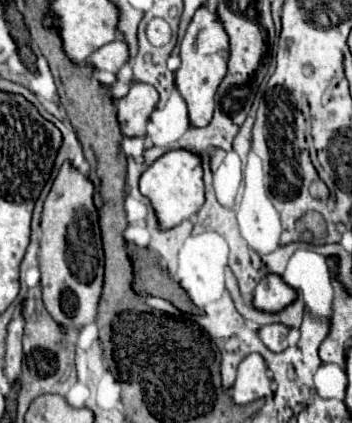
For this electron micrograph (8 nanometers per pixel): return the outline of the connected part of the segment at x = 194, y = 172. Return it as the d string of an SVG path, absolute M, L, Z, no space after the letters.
M173 149L173 151L165 153L141 175L139 189L145 197L151 199L151 205L155 207L159 225L163 229L171 229L171 227L179 225L183 219L191 219L205 201L201 157L189 149Z

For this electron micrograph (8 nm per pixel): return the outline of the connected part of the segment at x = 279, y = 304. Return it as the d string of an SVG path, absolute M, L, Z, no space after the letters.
M269 273L265 275L259 285L253 291L253 305L261 311L269 311L269 313L277 313L283 307L287 307L289 303L293 303L297 297L295 289L289 287L279 275Z

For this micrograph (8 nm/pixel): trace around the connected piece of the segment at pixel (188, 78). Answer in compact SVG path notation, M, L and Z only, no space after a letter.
M201 5L187 27L187 33L181 43L181 67L175 73L175 85L181 97L187 101L189 119L195 127L205 127L213 117L213 97L217 93L219 83L227 73L229 61L229 35L217 13L209 11L207 5Z

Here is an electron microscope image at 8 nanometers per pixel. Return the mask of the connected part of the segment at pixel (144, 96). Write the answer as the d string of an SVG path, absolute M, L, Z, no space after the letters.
M133 83L129 93L117 101L117 115L123 135L127 137L145 135L147 133L145 125L157 101L159 101L159 93L155 91L155 87L147 83Z

